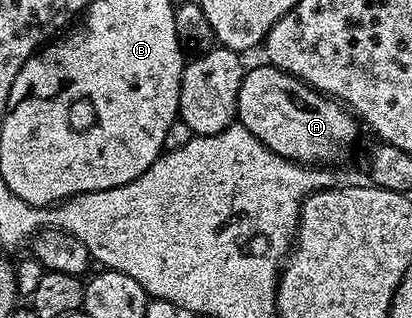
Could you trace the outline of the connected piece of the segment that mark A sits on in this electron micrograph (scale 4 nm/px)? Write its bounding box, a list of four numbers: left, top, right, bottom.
[236,67,357,166]

